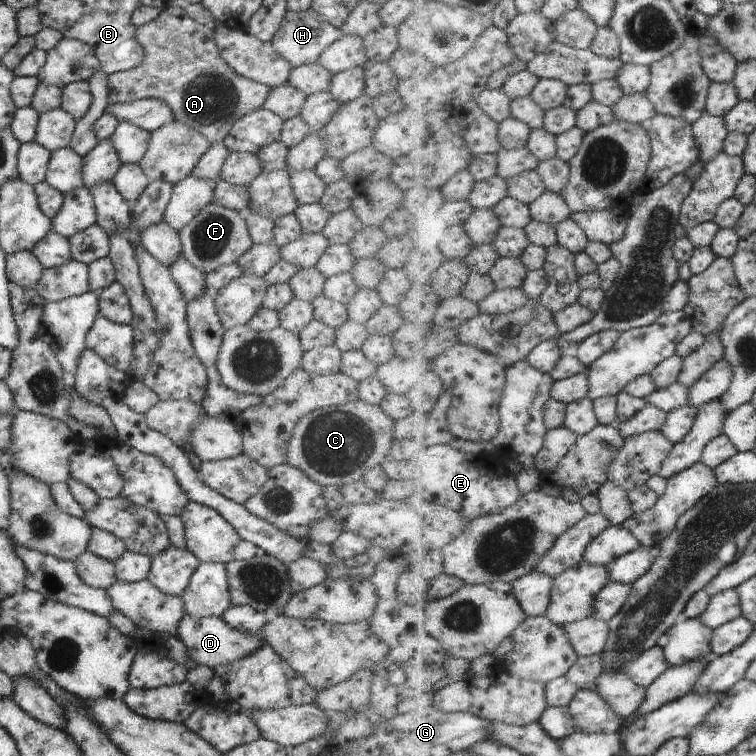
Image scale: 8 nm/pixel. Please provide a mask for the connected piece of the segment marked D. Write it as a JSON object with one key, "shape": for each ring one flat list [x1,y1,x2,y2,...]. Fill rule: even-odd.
{"shape":[[190,615,184,616,178,624,178,632,176,636,184,642,186,652,196,664,206,666,206,668,216,668,216,666,226,666,230,662,236,662,252,652,256,652,263,644,263,637,258,634,250,634,250,632,240,632,236,628,230,628,223,618,200,617,196,618]]}

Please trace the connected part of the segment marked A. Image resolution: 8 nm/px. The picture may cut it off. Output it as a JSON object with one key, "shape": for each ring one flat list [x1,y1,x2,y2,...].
{"shape":[[179,2,170,4,148,24,136,28,144,60,136,68,108,77,108,102,158,99,166,102,174,121,200,132,211,144,223,142,235,121,262,107,270,88,236,74,220,58,214,32,186,16]]}

